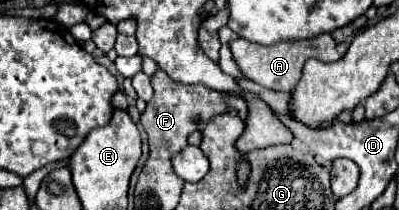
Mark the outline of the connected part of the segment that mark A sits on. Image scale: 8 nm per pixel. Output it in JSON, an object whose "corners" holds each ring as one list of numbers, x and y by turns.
{"corners":[[319,35,319,37,311,37,311,39,301,39,301,41,285,41,285,43,275,43,275,45,259,45,259,43,253,43,249,39,243,39,243,37,237,37,229,43,231,47,231,53,233,53,233,59,239,67,239,71,259,83,261,87,267,87,267,89,273,89,273,91,291,91,295,89,299,77,301,77,301,69,305,65,307,59,319,59,319,61,325,61,325,63,331,63,331,61,337,61,341,55,337,53,337,43,331,35]]}

